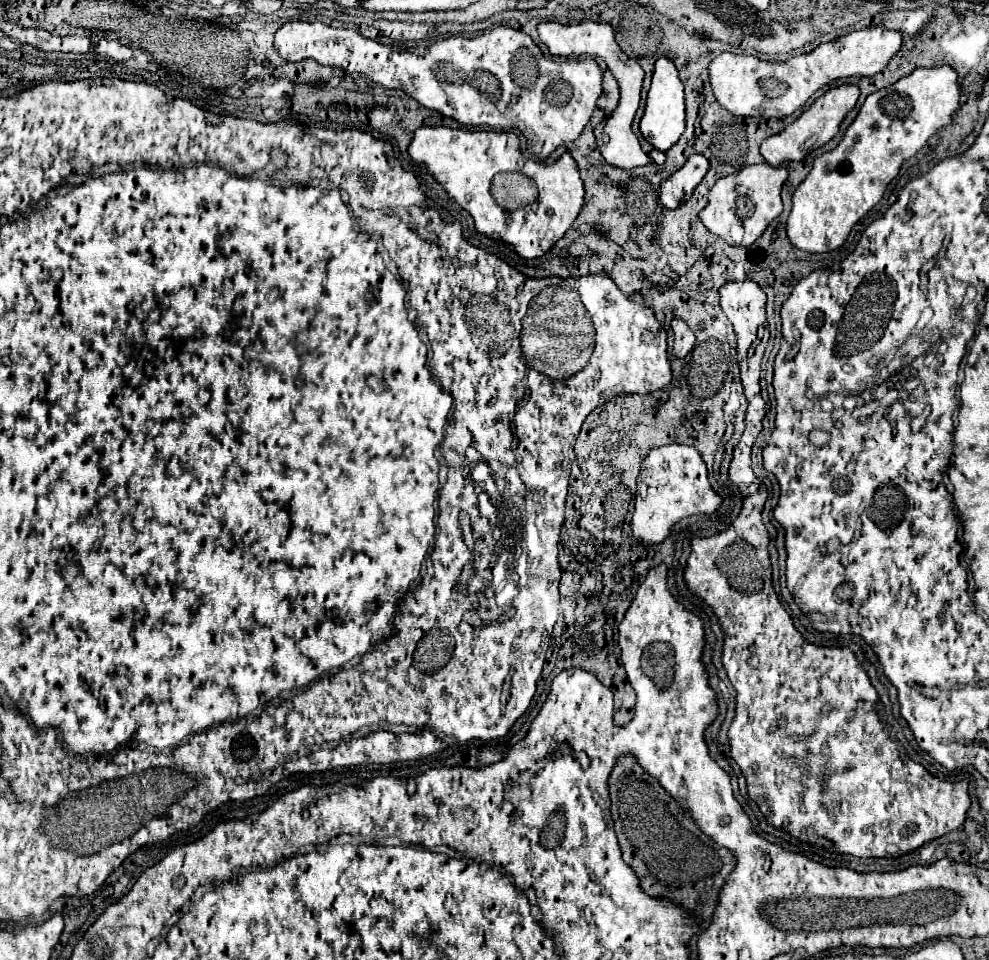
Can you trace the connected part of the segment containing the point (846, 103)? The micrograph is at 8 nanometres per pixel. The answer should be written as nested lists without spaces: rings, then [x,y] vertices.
[[[840,85],[836,89],[830,89],[820,99],[816,99],[816,103],[808,107],[792,125],[788,125],[778,135],[768,137],[760,147],[762,157],[774,167],[788,161],[802,161],[806,155],[810,155],[814,149],[822,147],[824,143],[828,143],[840,131],[840,123],[854,109],[858,95],[860,95],[860,89],[856,85]]]

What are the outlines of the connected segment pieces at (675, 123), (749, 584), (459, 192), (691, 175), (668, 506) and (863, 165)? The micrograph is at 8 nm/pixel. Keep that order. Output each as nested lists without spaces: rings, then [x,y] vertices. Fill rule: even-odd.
[[[658,59],[654,77],[652,77],[652,87],[648,91],[646,99],[646,111],[640,121],[640,131],[642,135],[660,151],[668,151],[684,133],[686,125],[686,111],[684,111],[684,87],[678,77],[678,71],[670,59]]]
[[[752,279],[730,281],[720,287],[720,299],[722,311],[728,315],[738,335],[738,363],[742,369],[744,395],[748,399],[746,431],[740,443],[734,447],[728,479],[738,487],[740,493],[748,495],[742,497],[742,509],[726,529],[714,533],[712,537],[694,537],[690,541],[684,581],[694,595],[698,595],[714,609],[724,631],[722,665],[736,689],[736,715],[728,729],[730,757],[738,763],[742,775],[746,777],[748,797],[756,801],[770,825],[788,831],[798,841],[824,847],[830,852],[848,853],[854,857],[900,857],[918,849],[930,839],[958,829],[964,823],[966,811],[970,807],[968,781],[940,781],[920,763],[912,761],[898,743],[896,735],[888,731],[888,725],[880,715],[882,705],[878,693],[868,681],[866,671],[850,647],[816,647],[808,643],[794,629],[790,615],[784,611],[772,586],[768,531],[762,523],[762,505],[768,493],[751,467],[752,443],[762,431],[766,403],[758,385],[760,361],[756,361],[756,357],[748,357],[748,351],[756,339],[758,327],[766,323],[766,293]],[[794,669],[814,669],[812,681],[808,673]]]
[[[424,125],[412,133],[408,153],[414,161],[426,163],[428,171],[438,179],[438,183],[442,183],[442,187],[452,195],[452,199],[456,199],[460,207],[474,217],[476,231],[492,239],[512,243],[516,253],[524,259],[542,257],[558,239],[562,239],[562,235],[576,221],[584,203],[584,185],[572,155],[565,152],[554,165],[546,165],[534,159],[526,159],[524,163],[520,151],[520,137],[514,131],[468,131]],[[518,169],[522,169],[522,173],[536,183],[538,199],[528,207],[508,211],[492,199],[490,183],[496,173]]]
[[[692,155],[688,161],[660,185],[660,201],[668,209],[676,209],[680,203],[692,197],[692,191],[698,187],[706,175],[710,163],[704,155]]]
[[[672,443],[652,449],[648,457],[642,461],[634,503],[636,503],[632,517],[634,537],[640,537],[642,545],[656,545],[670,535],[670,529],[676,521],[680,521],[686,515],[714,513],[722,499],[710,487],[708,471],[700,453],[690,445]]]
[[[948,65],[930,67],[930,69],[918,67],[910,75],[892,83],[890,87],[884,87],[868,95],[864,105],[860,107],[858,117],[852,121],[846,135],[842,137],[840,145],[824,153],[822,157],[814,159],[812,171],[796,187],[792,195],[792,203],[794,203],[792,213],[786,225],[792,245],[808,253],[826,253],[838,249],[846,241],[854,223],[882,199],[888,183],[898,175],[902,163],[914,157],[938,129],[950,125],[952,115],[956,113],[958,107],[960,107],[958,73]]]

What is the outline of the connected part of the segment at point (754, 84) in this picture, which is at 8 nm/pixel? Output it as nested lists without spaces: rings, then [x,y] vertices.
[[[866,27],[852,31],[834,41],[822,43],[808,55],[792,57],[784,63],[768,63],[754,55],[720,53],[710,63],[710,83],[714,95],[722,107],[726,107],[736,117],[786,117],[800,109],[812,93],[836,79],[846,79],[852,75],[876,75],[890,59],[898,53],[902,45],[902,33],[886,27]]]

